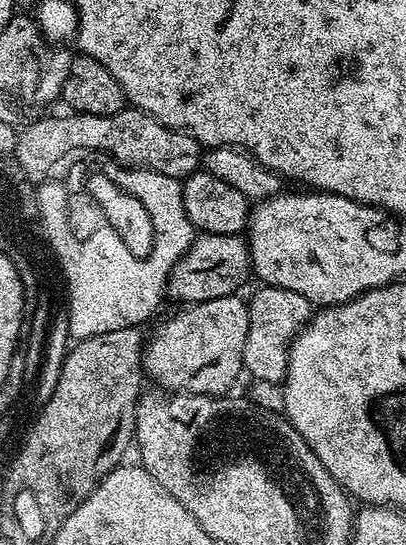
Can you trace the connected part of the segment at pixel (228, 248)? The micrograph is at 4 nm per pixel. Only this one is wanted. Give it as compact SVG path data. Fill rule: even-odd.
M201 233L193 241L172 270L166 287L182 304L197 304L219 297L230 297L240 289L239 286L250 276L250 255L248 244L243 237L235 234L220 235Z

